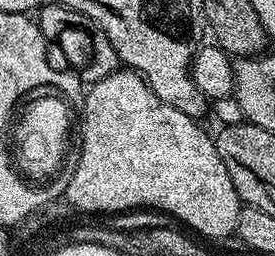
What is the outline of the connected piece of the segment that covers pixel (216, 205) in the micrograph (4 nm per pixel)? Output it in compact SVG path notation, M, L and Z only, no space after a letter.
M130 70L114 72L101 78L101 82L90 85L86 89L81 109L83 149L79 152L79 161L67 184L67 200L73 207L83 212L102 214L134 209L158 210L168 217L176 216L180 225L200 237L212 236L219 240L222 236L230 237L234 233L241 201L229 170L215 148L215 141L211 136L207 137L206 130L199 125L202 123L161 102L142 76Z

